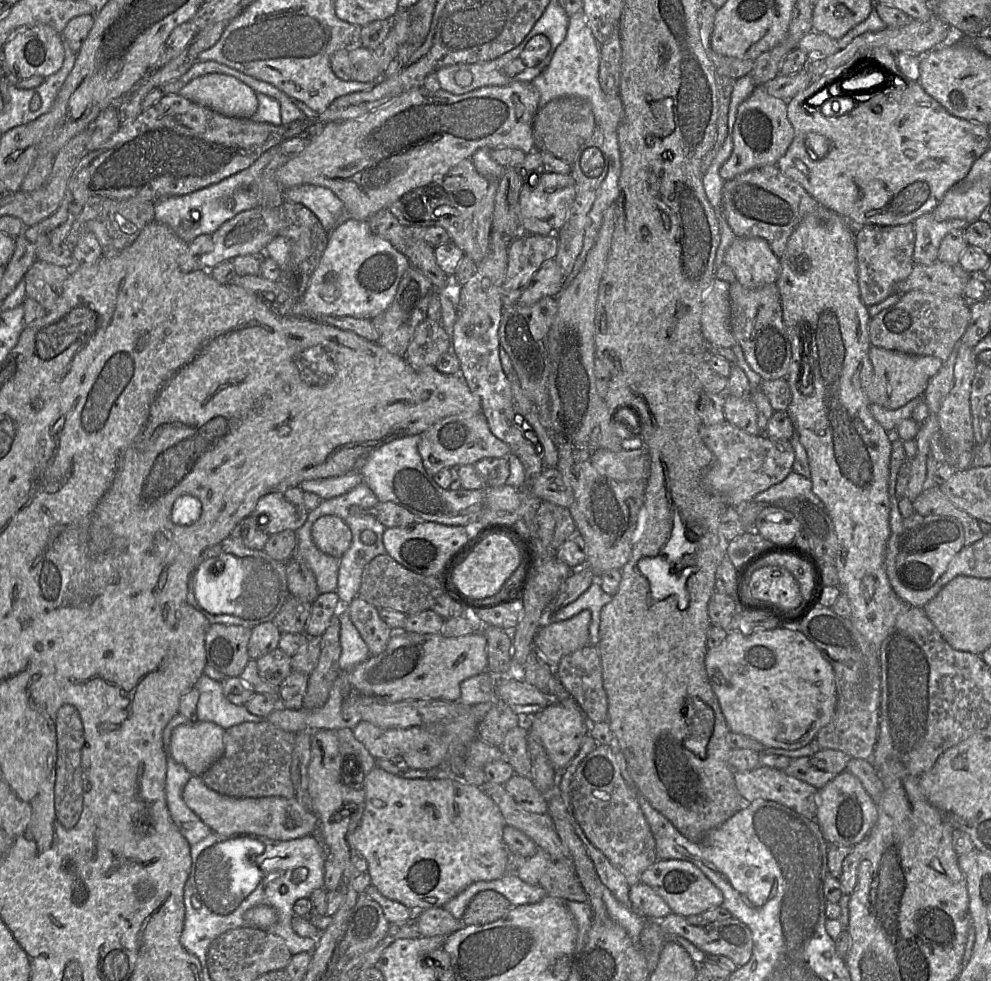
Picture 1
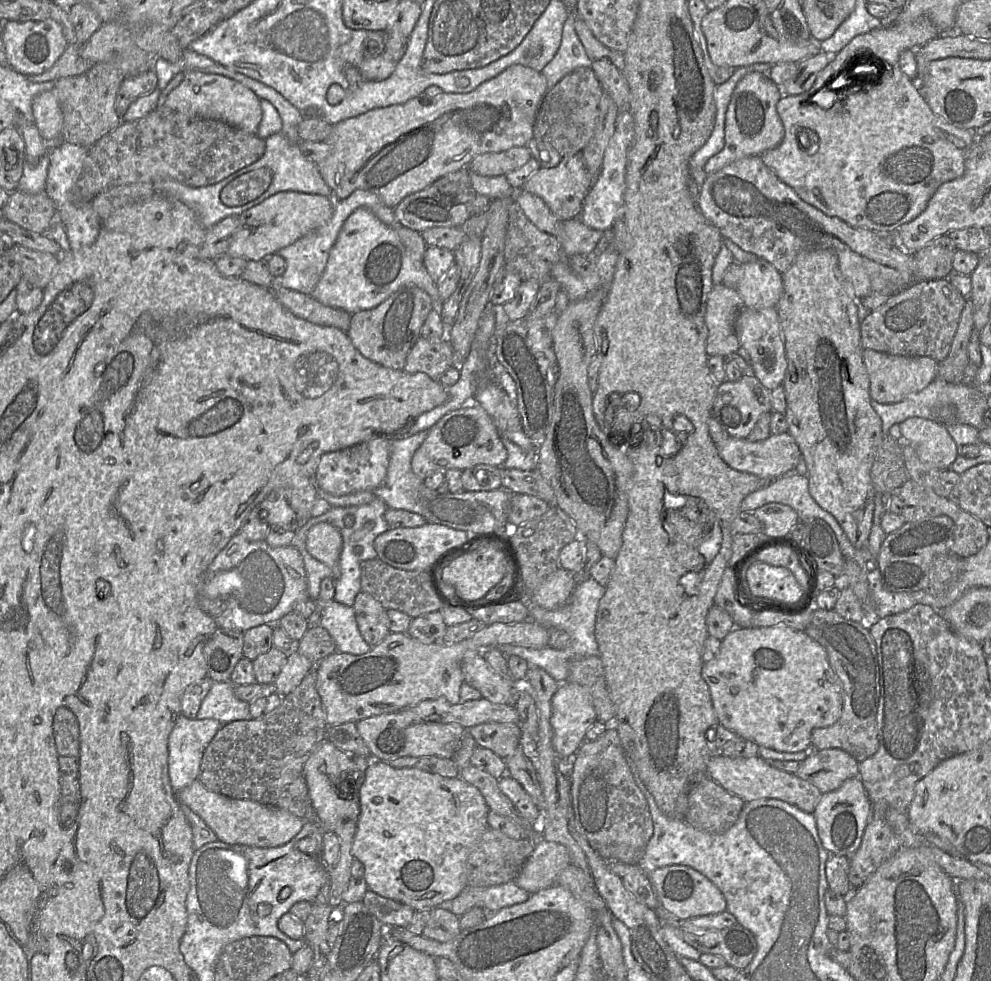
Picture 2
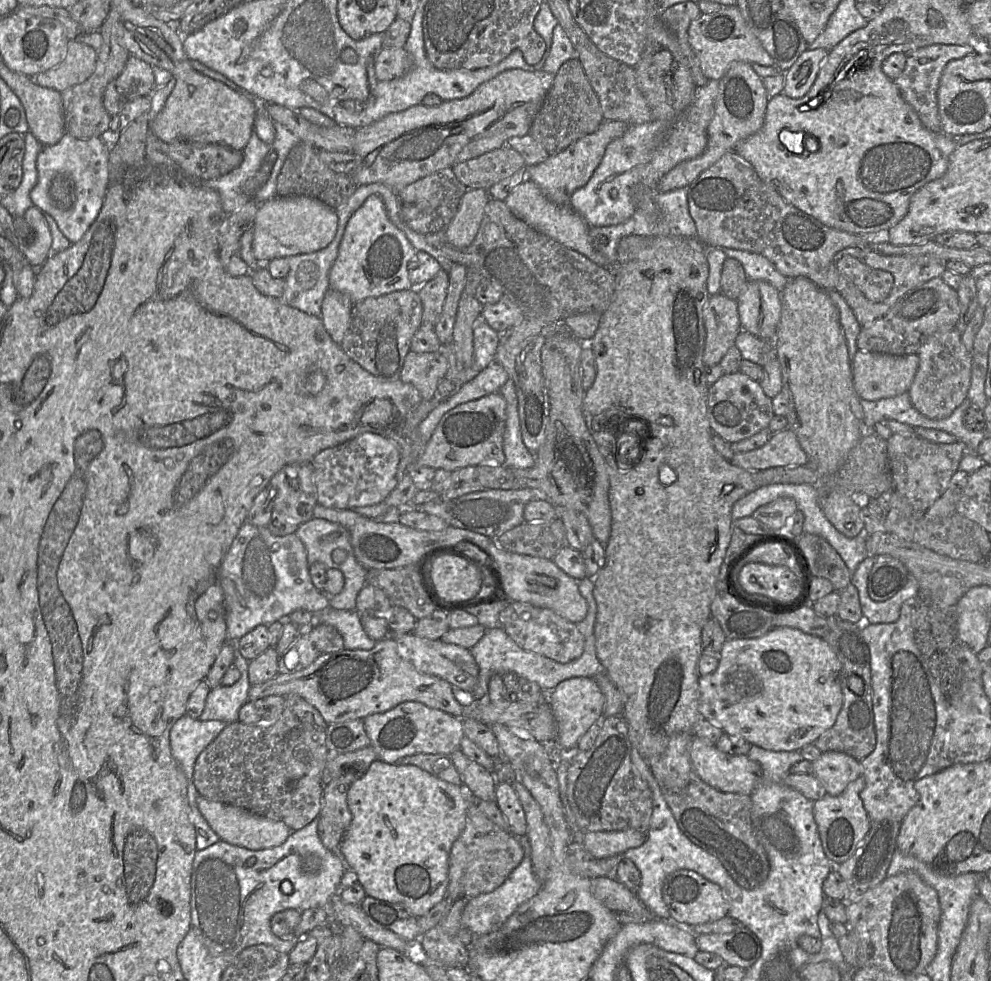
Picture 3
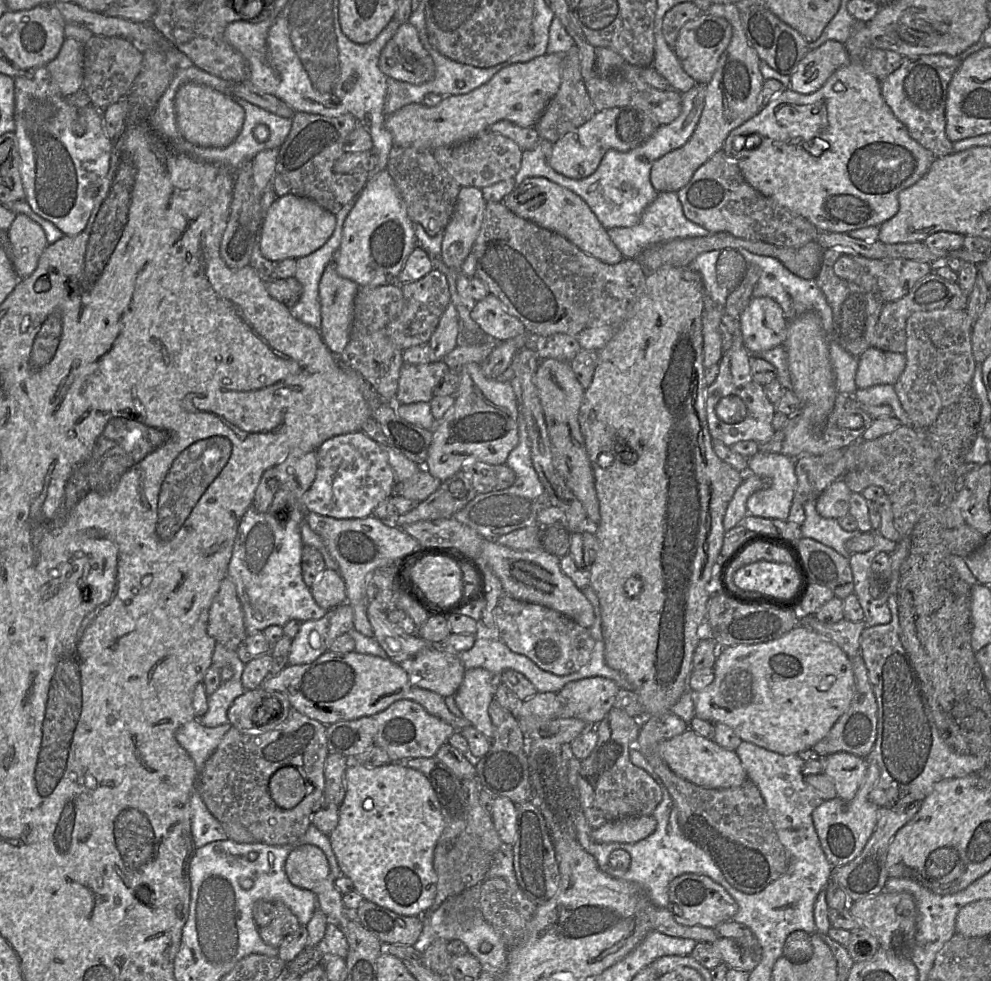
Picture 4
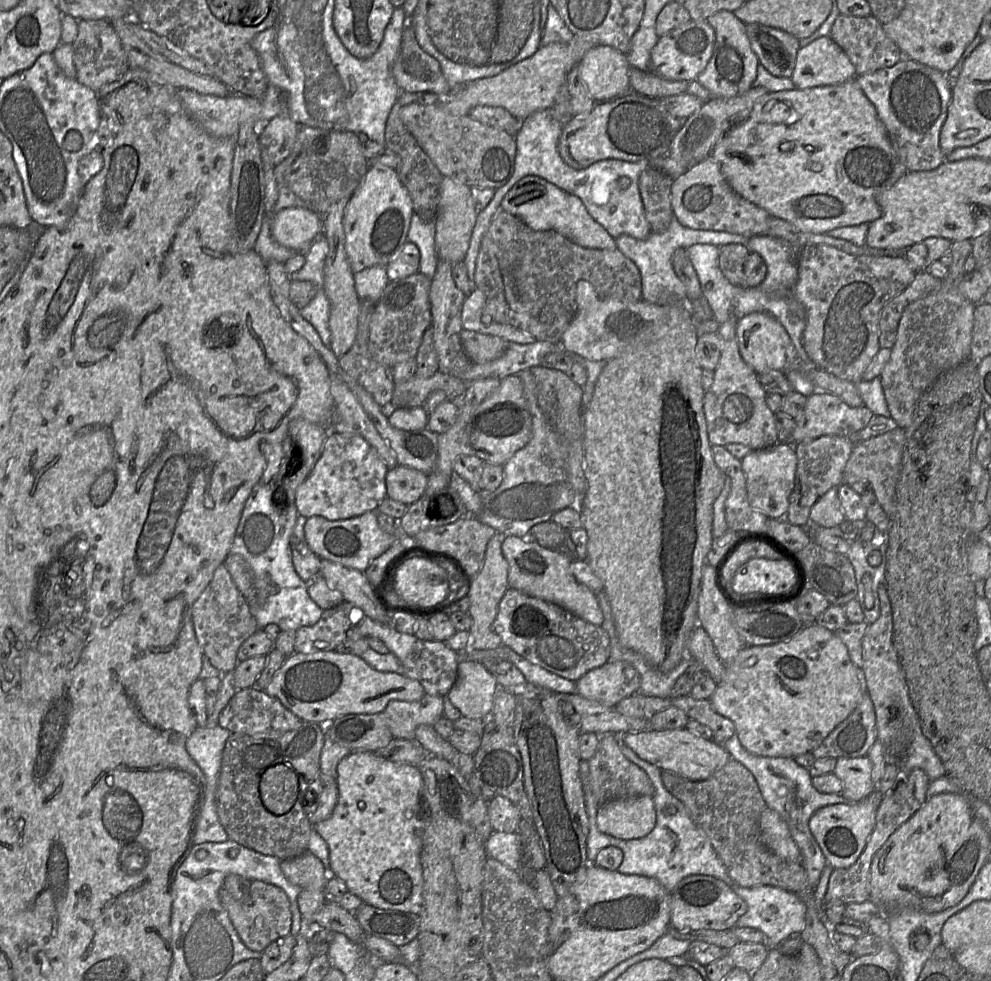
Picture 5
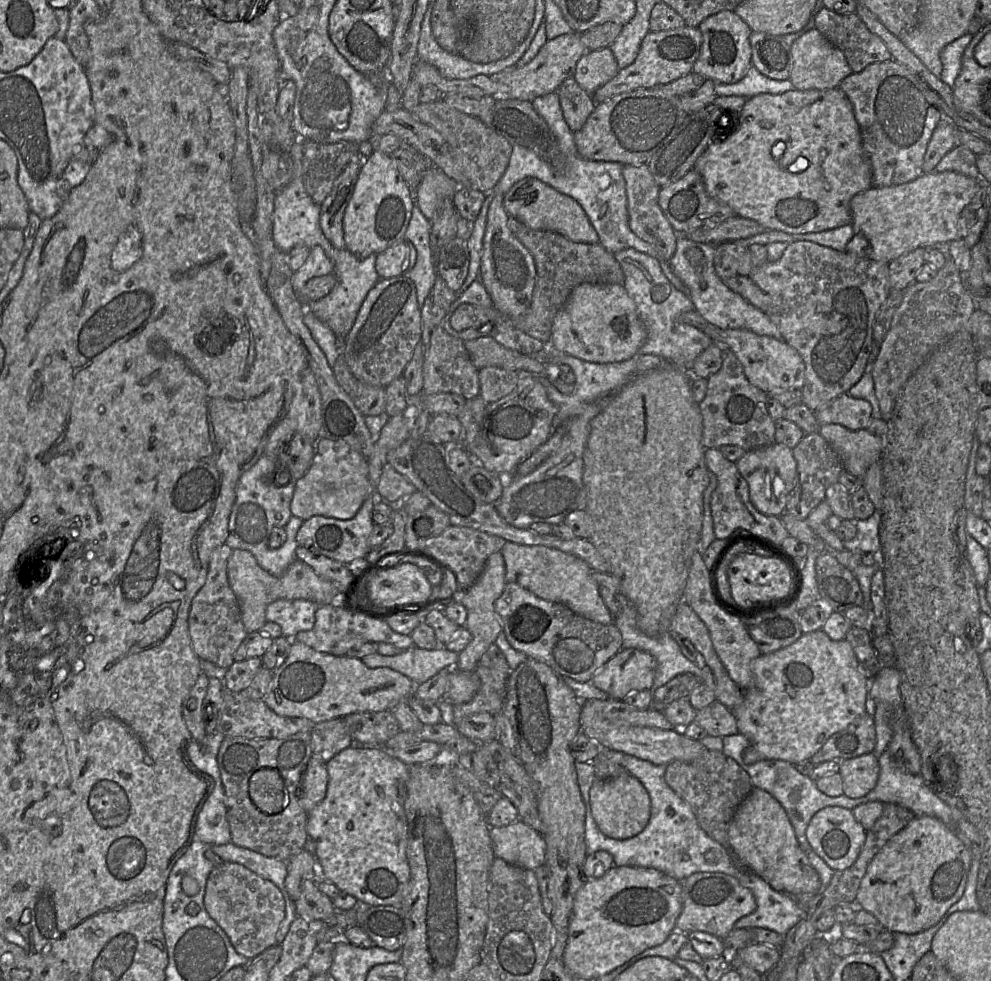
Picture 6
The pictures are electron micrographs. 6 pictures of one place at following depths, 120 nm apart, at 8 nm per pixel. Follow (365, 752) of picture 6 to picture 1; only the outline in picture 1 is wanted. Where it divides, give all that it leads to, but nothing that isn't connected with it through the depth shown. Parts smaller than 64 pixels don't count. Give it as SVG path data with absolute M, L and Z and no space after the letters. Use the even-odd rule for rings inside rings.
M375 766L365 776L364 786L365 806L360 826L353 833L353 849L367 860L367 871L371 877L371 884L385 897L402 903L412 912L421 912L426 908L442 907L473 882L490 881L500 878L506 873L510 853L503 840L503 829L506 823L498 805L482 788L450 775L430 778L405 778L392 774L379 766Z

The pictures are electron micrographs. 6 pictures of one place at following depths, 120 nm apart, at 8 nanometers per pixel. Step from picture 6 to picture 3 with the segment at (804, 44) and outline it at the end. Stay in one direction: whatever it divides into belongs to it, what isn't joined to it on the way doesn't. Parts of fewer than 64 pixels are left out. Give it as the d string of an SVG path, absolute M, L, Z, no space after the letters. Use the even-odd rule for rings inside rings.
M825 49L806 50L785 73L783 93L790 98L804 97L812 88L820 68L829 51Z

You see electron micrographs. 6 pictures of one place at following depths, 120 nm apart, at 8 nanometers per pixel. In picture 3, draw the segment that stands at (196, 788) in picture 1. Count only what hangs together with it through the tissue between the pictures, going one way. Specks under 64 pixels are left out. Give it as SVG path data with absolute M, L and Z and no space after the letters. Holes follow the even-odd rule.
M203 796L197 799L198 809L210 827L221 840L250 850L262 850L283 844L292 830L283 822L267 819L243 808L209 800Z

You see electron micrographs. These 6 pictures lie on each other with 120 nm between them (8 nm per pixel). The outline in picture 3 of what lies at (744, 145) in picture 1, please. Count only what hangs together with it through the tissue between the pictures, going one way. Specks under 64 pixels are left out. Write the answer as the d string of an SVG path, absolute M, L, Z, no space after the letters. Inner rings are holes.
M733 62L719 81L719 92L715 101L714 116L707 130L707 146L704 152L693 159L683 161L666 173L658 182L659 192L688 188L699 175L715 164L724 154L735 151L736 146L757 133L764 124L770 97L763 79L746 62Z

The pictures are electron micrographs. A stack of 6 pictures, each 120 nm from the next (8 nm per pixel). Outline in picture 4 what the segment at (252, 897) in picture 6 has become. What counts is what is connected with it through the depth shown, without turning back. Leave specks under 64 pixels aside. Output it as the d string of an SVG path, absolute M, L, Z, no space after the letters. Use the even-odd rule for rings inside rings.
M281 902L271 903L274 905L274 919L268 926L259 927L259 935L266 944L278 948L282 940L295 932L300 924L286 905Z

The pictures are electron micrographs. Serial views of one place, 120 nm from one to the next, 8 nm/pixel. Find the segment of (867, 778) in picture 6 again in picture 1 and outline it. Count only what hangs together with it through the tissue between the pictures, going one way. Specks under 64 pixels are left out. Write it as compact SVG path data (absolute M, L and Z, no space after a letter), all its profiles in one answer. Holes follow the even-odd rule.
M820 749L812 756L792 759L783 771L820 790L846 771L850 756L839 750Z

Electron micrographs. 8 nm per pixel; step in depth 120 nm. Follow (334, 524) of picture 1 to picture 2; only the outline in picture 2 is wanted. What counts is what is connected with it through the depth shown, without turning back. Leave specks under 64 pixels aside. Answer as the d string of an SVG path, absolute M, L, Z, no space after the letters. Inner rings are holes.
M320 522L309 529L306 546L315 559L331 568L338 564L343 549L343 539L335 526Z

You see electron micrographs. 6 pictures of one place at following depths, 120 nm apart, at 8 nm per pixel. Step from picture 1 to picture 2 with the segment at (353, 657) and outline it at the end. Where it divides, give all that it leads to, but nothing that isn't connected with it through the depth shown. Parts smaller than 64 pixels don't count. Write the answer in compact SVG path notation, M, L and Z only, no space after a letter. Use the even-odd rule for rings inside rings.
M314 600L320 612L319 625L325 628L336 644L336 650L342 653L362 655L371 650L363 639L357 625L353 607L335 600Z

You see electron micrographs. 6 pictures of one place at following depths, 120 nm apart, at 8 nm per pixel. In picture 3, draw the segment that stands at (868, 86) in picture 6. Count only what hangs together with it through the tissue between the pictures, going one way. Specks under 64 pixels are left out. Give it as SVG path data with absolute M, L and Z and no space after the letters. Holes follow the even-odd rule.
M970 43L964 45L934 44L906 53L902 74L894 80L904 100L912 106L922 124L932 132L942 132L937 102L937 91L942 71L948 62L975 53Z

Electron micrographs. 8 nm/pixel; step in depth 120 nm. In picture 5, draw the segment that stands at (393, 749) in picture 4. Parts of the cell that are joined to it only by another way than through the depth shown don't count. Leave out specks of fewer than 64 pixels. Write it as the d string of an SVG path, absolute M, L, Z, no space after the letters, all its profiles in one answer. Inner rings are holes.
M425 694L418 701L390 701L383 713L393 738L415 740L418 726L434 726L443 716L443 702L443 696L429 694Z

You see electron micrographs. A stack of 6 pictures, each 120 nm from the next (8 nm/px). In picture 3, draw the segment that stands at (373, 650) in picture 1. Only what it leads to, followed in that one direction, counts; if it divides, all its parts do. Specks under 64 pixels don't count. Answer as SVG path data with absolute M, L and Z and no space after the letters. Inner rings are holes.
M366 584L356 599L356 612L367 635L379 641L390 635L392 604L383 590Z

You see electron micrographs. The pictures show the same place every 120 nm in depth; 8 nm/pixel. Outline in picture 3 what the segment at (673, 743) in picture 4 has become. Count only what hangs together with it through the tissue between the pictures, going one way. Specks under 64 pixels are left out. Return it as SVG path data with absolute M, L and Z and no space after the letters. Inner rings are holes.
M693 736L690 747L690 759L694 772L709 786L724 792L752 795L762 779L761 766L747 755L729 755L719 751L715 744Z

